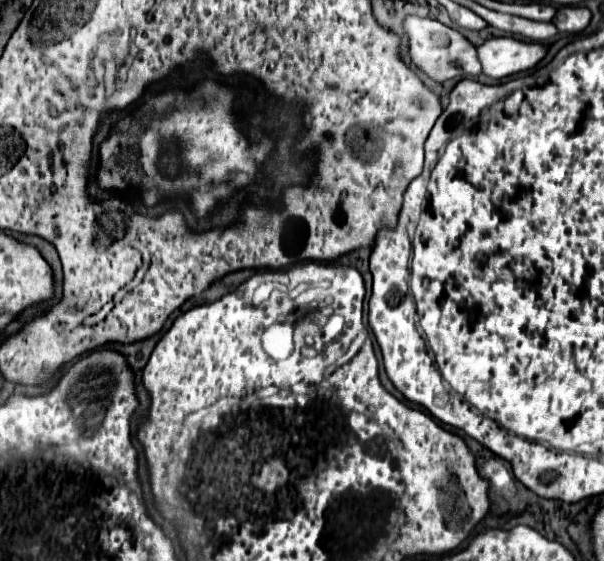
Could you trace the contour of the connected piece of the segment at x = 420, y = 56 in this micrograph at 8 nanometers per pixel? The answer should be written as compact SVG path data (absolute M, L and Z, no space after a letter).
M407 16L403 20L403 32L409 40L409 56L411 62L433 82L443 84L455 76L477 76L481 74L481 64L477 60L475 46L463 38L457 30L441 24L439 20Z

